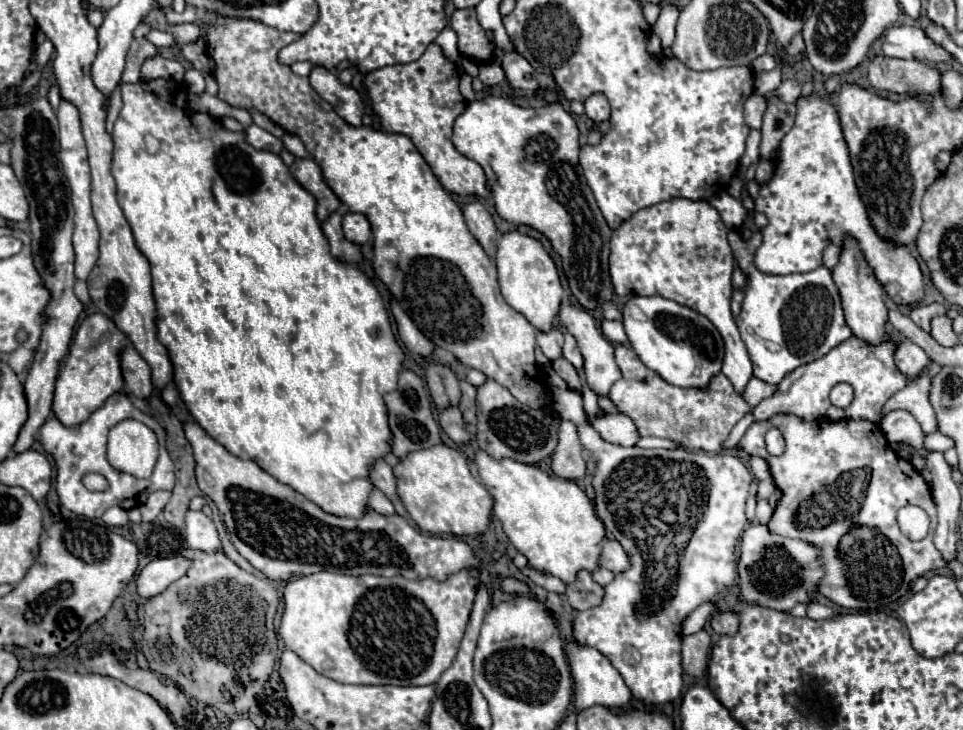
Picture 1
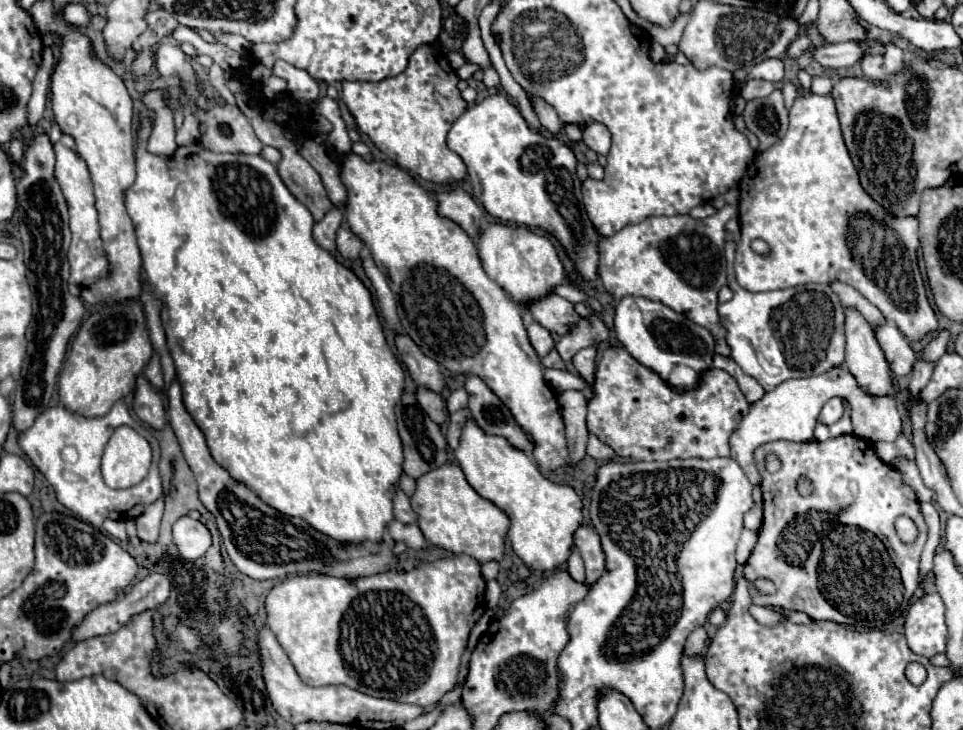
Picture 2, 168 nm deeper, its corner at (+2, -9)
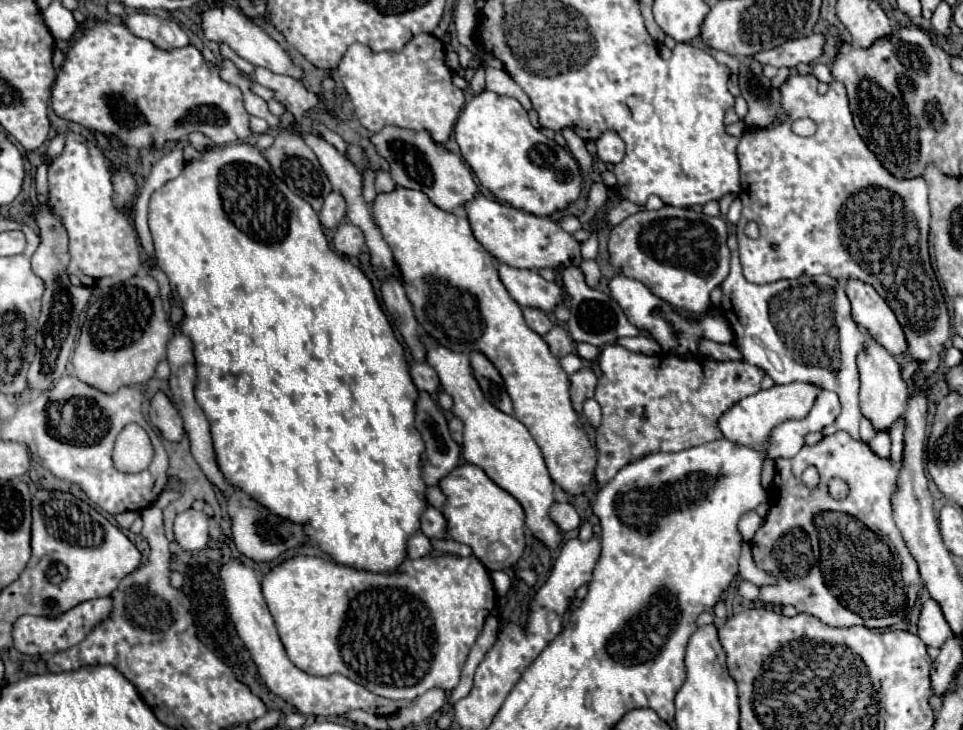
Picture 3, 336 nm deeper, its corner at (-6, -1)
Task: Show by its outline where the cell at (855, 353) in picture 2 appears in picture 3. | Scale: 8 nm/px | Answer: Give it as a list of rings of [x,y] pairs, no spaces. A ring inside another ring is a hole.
[[[868,335],[868,347],[858,355],[860,371],[860,411],[872,421],[876,431],[888,431],[894,421],[904,417],[908,403],[908,387],[900,377],[900,365],[896,359]]]

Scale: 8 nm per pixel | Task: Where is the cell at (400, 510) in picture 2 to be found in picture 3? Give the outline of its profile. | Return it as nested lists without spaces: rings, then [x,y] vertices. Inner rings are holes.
[[[426,507],[426,511],[422,513],[422,533],[430,539],[444,539],[448,525],[446,519],[442,515],[442,511],[434,509],[434,507]]]

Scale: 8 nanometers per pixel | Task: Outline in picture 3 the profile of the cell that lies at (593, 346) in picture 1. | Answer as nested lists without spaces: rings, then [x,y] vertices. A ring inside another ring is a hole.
[[[498,263],[498,275],[510,297],[520,307],[534,307],[542,311],[552,311],[562,297],[562,289],[538,275],[538,271],[516,269]]]

